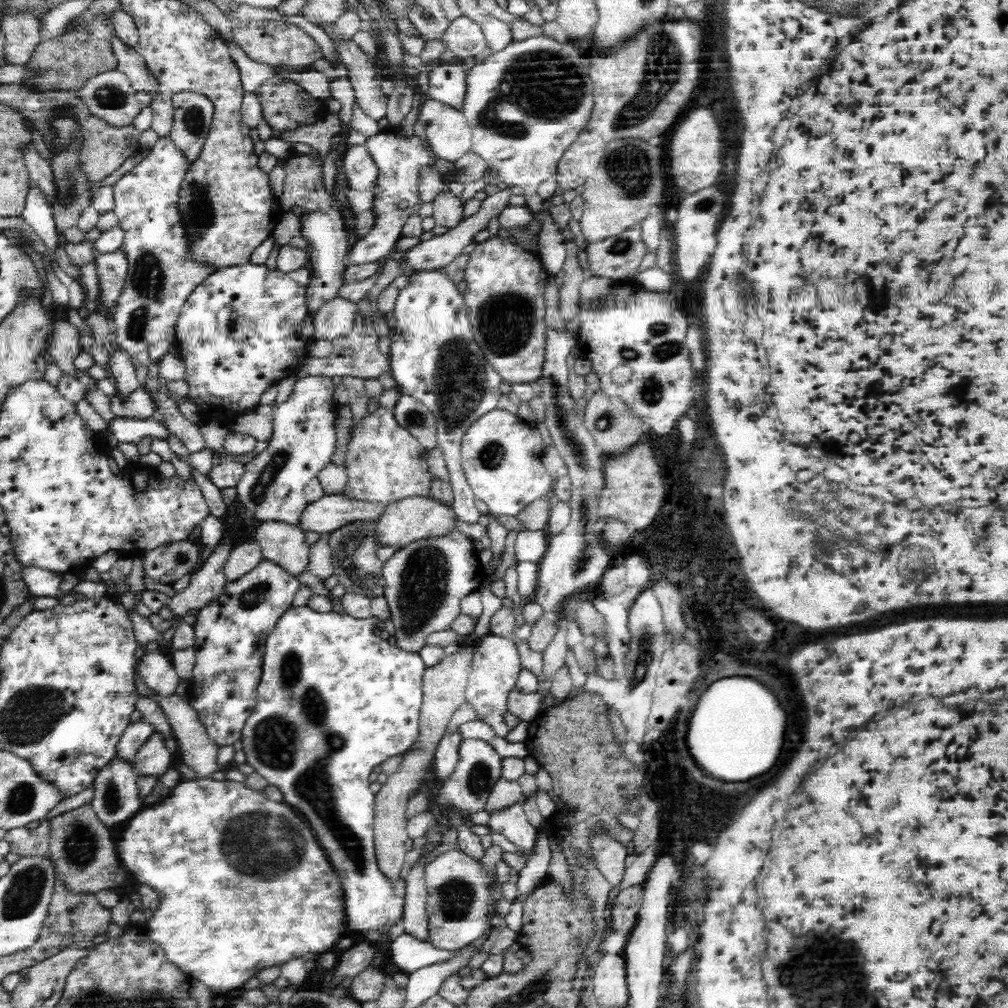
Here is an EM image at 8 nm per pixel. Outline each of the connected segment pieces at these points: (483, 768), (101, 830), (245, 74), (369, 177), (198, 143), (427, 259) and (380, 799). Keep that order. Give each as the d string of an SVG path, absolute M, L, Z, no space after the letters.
M469 738L460 744L459 759L452 774L445 779L440 788L436 806L441 809L458 809L474 814L486 810L491 790L501 777L502 757L488 743L479 738Z
M91 802L56 816L49 824L47 857L55 864L55 874L65 882L70 893L95 894L124 882L126 870L117 853L114 833L98 819Z
M227 40L227 47L232 59L238 65L242 89L255 93L260 85L274 75L273 66L264 62L254 62L234 41Z
M364 143L350 145L343 154L342 164L350 189L354 191L375 189L378 167Z
M180 91L172 97L175 119L169 136L190 166L200 156L209 135L214 107L202 94Z
M507 186L504 190L488 196L484 201L481 202L480 209L476 214L469 216L468 218L464 217L462 222L456 228L442 234L441 236L434 235L433 238L428 240L418 240L411 241L407 243L407 246L404 249L405 261L398 260L398 265L400 265L400 271L403 275L406 271L412 270L439 270L448 266L455 258L460 257L463 253L464 248L468 246L472 241L475 235L480 234L482 230L489 228L489 223L500 213L504 208L509 206L509 201L511 197L514 196L510 188L512 186Z
M467 639L463 644L464 647L459 652L445 655L438 664L427 668L423 673L423 698L419 713L420 734L418 741L413 745L414 748L404 756L404 760L396 772L387 778L386 783L381 785L381 789L375 794L373 823L375 857L380 870L387 875L392 883L396 883L400 876L400 868L404 864L404 854L406 854L404 841L408 838L405 816L408 794L412 790L418 792L420 789L420 782L432 767L436 748L452 714L462 702L465 702L465 691L471 674L475 643Z

